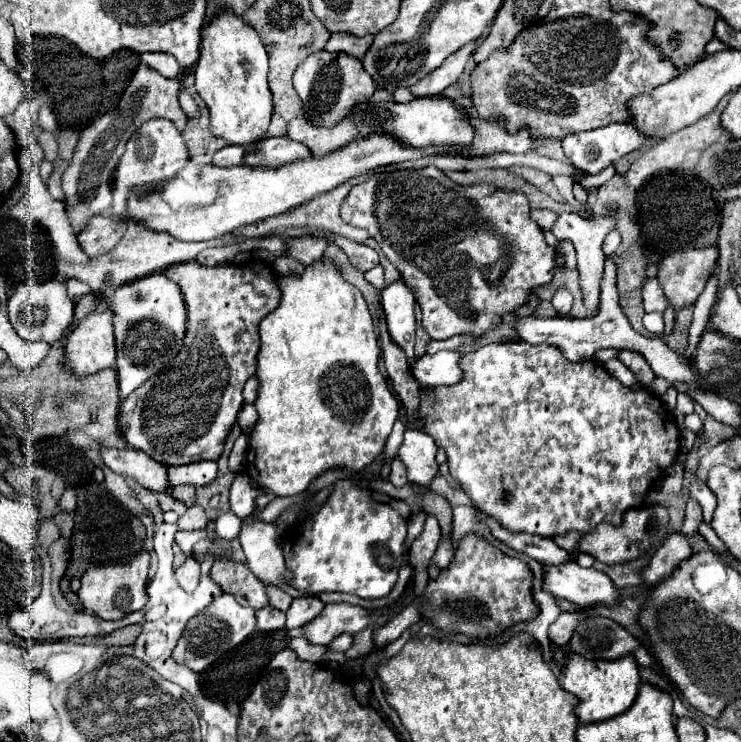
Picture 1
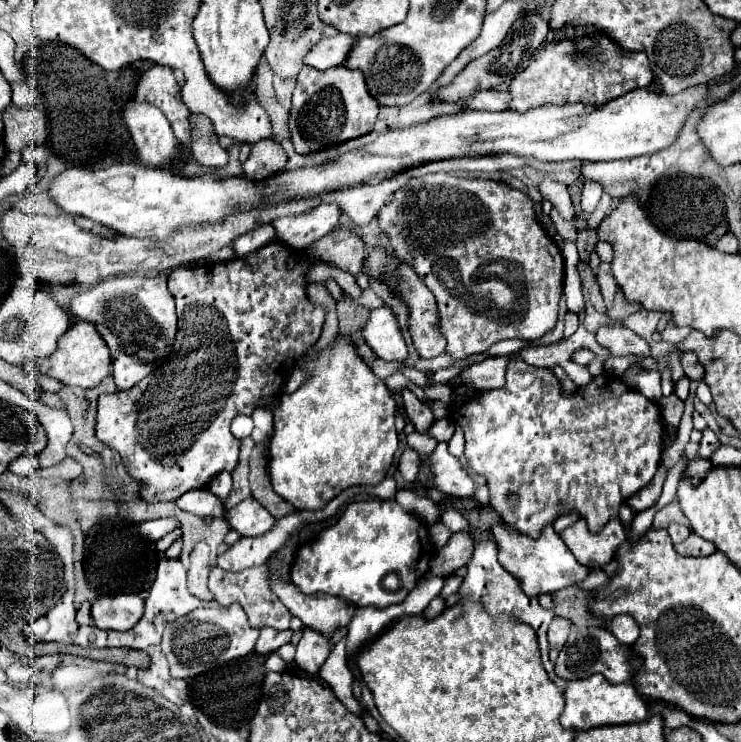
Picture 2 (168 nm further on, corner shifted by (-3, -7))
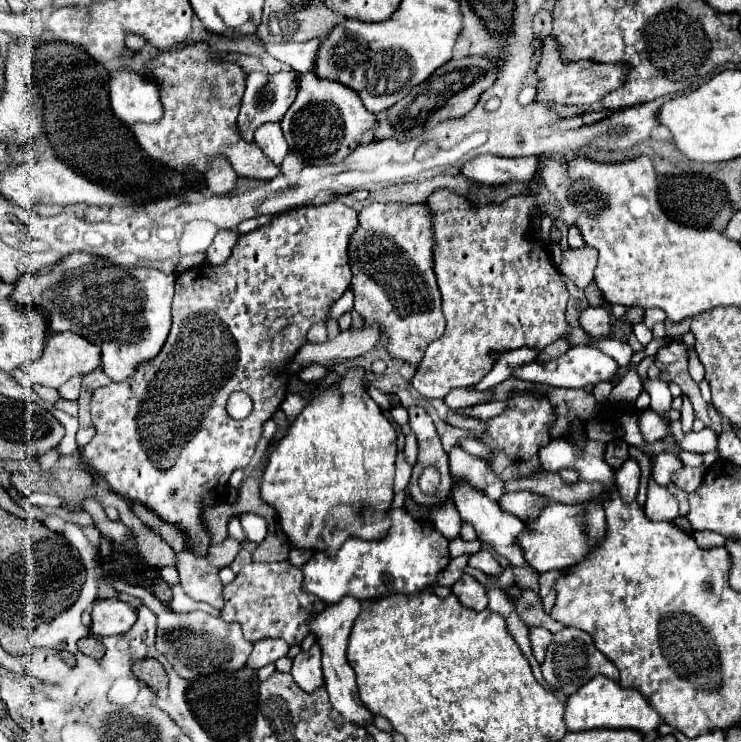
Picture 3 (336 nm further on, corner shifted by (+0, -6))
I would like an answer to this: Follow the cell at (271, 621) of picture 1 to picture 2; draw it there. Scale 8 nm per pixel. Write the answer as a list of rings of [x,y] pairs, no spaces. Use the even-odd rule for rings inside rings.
[[[264,627],[264,629],[260,629],[260,637],[258,637],[258,643],[256,643],[256,653],[260,653],[260,655],[274,653],[284,643],[288,643],[290,637],[292,637],[292,629],[274,631],[272,627]]]

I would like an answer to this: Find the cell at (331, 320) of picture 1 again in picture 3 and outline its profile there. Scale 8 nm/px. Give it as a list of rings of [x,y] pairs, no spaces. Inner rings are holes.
[[[353,368],[339,384],[317,394],[295,418],[287,434],[273,450],[261,480],[261,498],[275,508],[279,526],[291,548],[327,552],[333,556],[347,538],[381,540],[389,534],[389,510],[393,504],[393,478],[397,456],[397,432],[363,388],[363,370]]]

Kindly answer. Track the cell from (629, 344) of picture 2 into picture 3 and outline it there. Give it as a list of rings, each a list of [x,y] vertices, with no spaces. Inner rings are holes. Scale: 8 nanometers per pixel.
[[[585,308],[579,312],[579,324],[581,328],[591,336],[601,336],[611,326],[611,316],[603,308]]]

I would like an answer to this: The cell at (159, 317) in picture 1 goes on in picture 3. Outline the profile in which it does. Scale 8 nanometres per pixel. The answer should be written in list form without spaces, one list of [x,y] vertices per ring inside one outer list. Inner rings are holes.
[[[69,254],[61,258],[47,274],[23,274],[13,282],[11,300],[19,310],[31,312],[33,306],[45,316],[51,332],[75,332],[101,348],[103,372],[113,380],[129,378],[139,362],[151,360],[163,348],[171,328],[171,298],[175,274],[163,274],[155,268],[121,268],[93,254]]]

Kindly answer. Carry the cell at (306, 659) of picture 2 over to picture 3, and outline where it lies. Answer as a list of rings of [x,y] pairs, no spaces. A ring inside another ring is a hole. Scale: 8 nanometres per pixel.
[[[317,644],[309,652],[297,654],[297,658],[293,660],[291,676],[299,684],[299,688],[307,692],[315,692],[325,684],[321,672],[321,648]]]

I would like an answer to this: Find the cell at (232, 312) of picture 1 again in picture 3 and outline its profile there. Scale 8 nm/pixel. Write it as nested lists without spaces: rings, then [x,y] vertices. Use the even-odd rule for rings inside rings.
[[[331,202],[325,206],[297,206],[293,210],[285,210],[281,214],[275,214],[273,220],[245,236],[241,236],[231,252],[231,258],[223,264],[223,266],[197,266],[193,270],[187,270],[183,274],[177,276],[175,282],[175,296],[173,296],[173,326],[169,332],[169,338],[165,342],[165,346],[161,348],[161,352],[147,362],[141,362],[137,366],[137,370],[133,372],[133,376],[121,380],[121,382],[113,382],[109,386],[97,388],[93,392],[93,400],[91,400],[91,418],[93,424],[97,428],[95,438],[81,450],[79,454],[79,466],[83,470],[87,470],[91,476],[101,478],[113,492],[117,492],[119,496],[125,496],[131,502],[139,502],[143,506],[147,506],[155,516],[159,516],[163,522],[177,526],[179,530],[185,532],[187,536],[187,550],[193,552],[195,556],[207,556],[209,546],[211,546],[211,538],[209,532],[205,528],[205,520],[203,520],[203,508],[205,506],[213,506],[219,502],[227,500],[227,484],[231,474],[237,468],[245,468],[255,452],[255,446],[261,438],[263,432],[263,422],[267,422],[269,418],[273,418],[273,414],[279,410],[283,398],[285,398],[285,390],[287,390],[287,378],[279,376],[279,370],[285,366],[285,362],[289,362],[293,358],[293,354],[299,350],[299,346],[303,342],[307,342],[307,330],[317,324],[317,322],[327,322],[327,310],[329,306],[343,296],[343,292],[349,288],[351,282],[351,270],[349,270],[349,258],[347,258],[347,244],[349,244],[349,234],[357,228],[357,212],[349,206],[345,206],[343,202]],[[237,390],[243,390],[251,396],[253,400],[253,412],[245,418],[245,420],[233,420],[227,410],[225,404],[229,400],[229,396]]]

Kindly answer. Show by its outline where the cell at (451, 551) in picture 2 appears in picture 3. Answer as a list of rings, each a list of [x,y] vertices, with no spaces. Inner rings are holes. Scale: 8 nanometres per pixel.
[[[481,550],[481,552],[477,552],[477,554],[471,554],[469,566],[479,568],[479,570],[483,570],[483,572],[489,574],[489,576],[501,574],[501,564],[499,564],[499,562],[493,558],[493,554],[487,552],[487,550]]]

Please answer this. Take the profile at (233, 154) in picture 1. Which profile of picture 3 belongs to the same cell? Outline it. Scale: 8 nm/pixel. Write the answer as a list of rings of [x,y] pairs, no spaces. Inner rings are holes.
[[[291,68],[275,72],[275,74],[251,72],[247,76],[247,88],[245,88],[241,112],[237,118],[237,126],[239,126],[241,136],[245,140],[253,140],[253,132],[257,126],[261,126],[265,122],[281,122],[281,118],[285,116],[285,112],[289,110],[289,106],[297,98],[297,92],[299,92],[299,72],[295,72]]]

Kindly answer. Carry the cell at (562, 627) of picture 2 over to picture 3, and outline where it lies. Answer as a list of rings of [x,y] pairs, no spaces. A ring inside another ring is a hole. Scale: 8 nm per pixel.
[[[529,628],[529,640],[531,640],[531,650],[533,650],[533,656],[537,658],[537,662],[543,662],[545,658],[545,648],[549,646],[551,642],[551,632],[545,630],[545,628]]]

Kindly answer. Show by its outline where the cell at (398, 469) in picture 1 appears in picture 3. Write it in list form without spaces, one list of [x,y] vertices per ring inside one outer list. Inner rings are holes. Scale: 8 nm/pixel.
[[[413,432],[407,434],[407,442],[405,442],[405,456],[407,456],[407,462],[409,464],[415,464],[415,458],[417,458],[417,438]]]

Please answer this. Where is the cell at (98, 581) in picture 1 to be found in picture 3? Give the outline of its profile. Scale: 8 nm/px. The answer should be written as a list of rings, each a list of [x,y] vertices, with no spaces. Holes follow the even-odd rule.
[[[103,598],[93,604],[91,632],[97,636],[119,636],[137,622],[137,612],[119,598]]]

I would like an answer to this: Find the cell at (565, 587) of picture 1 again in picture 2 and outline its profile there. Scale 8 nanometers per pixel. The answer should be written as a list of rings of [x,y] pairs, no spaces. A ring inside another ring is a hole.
[[[502,525],[494,527],[492,531],[492,539],[496,541],[496,545],[500,545],[500,561],[504,563],[504,567],[508,567],[508,571],[514,571],[514,575],[522,581],[524,591],[532,597],[538,597],[542,593],[556,593],[566,587],[578,587],[590,573],[588,567],[580,565],[574,559],[574,555],[568,551],[564,541],[552,527],[546,527],[540,539],[520,535],[514,529]]]

